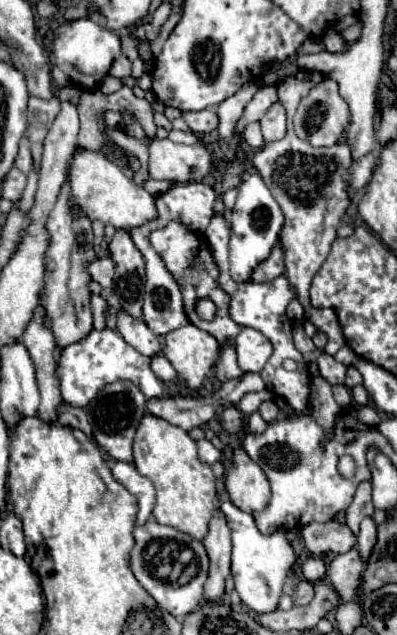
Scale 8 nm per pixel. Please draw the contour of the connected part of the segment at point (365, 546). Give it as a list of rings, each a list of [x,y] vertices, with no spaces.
[[[364,518],[358,534],[358,550],[364,560],[368,558],[368,550],[372,550],[372,542],[376,542],[376,524],[372,518]]]

